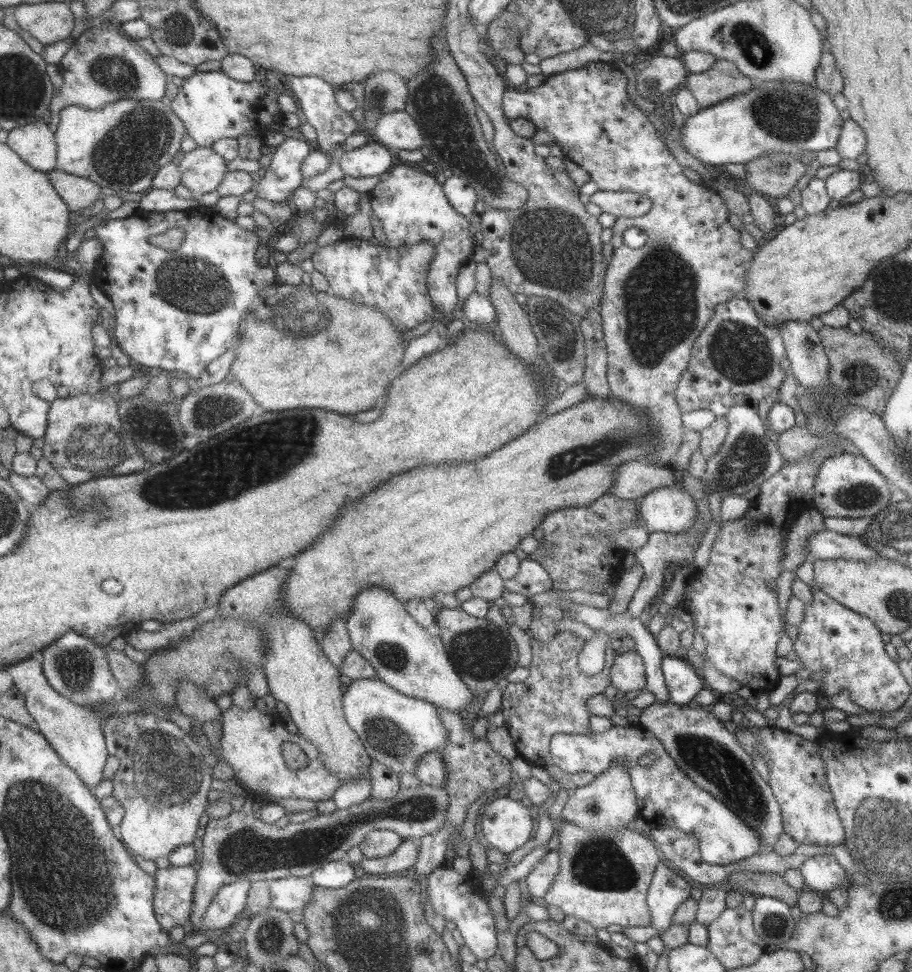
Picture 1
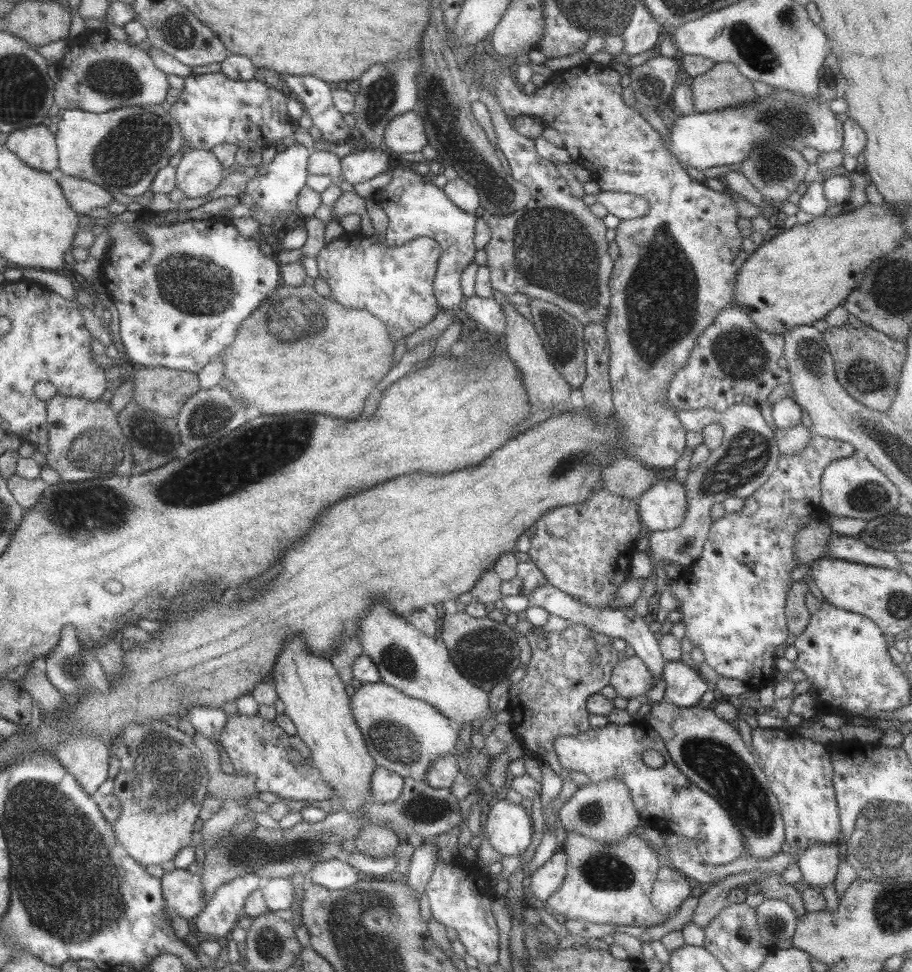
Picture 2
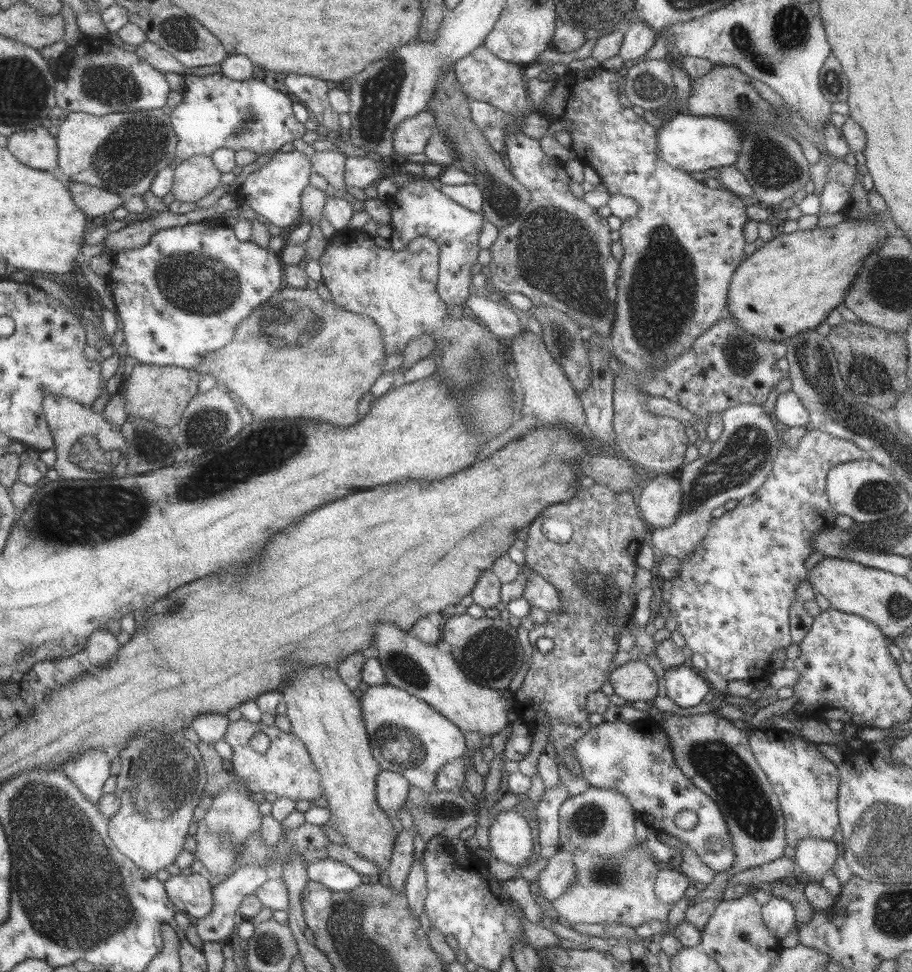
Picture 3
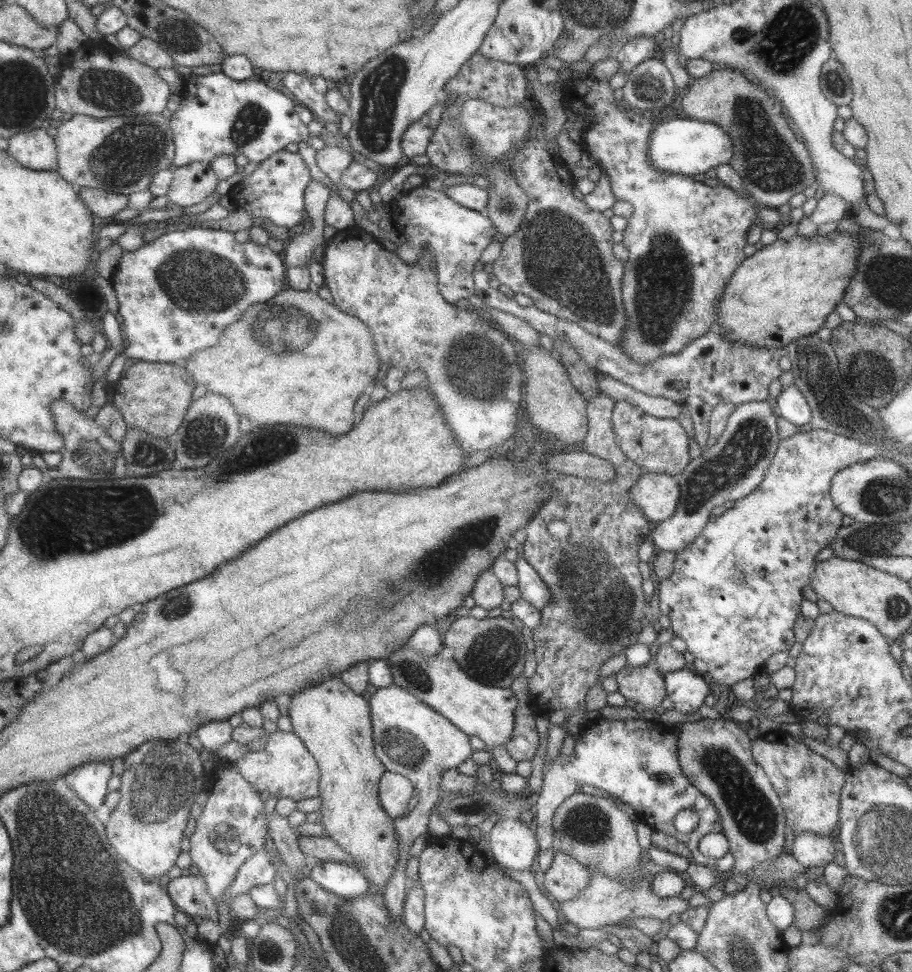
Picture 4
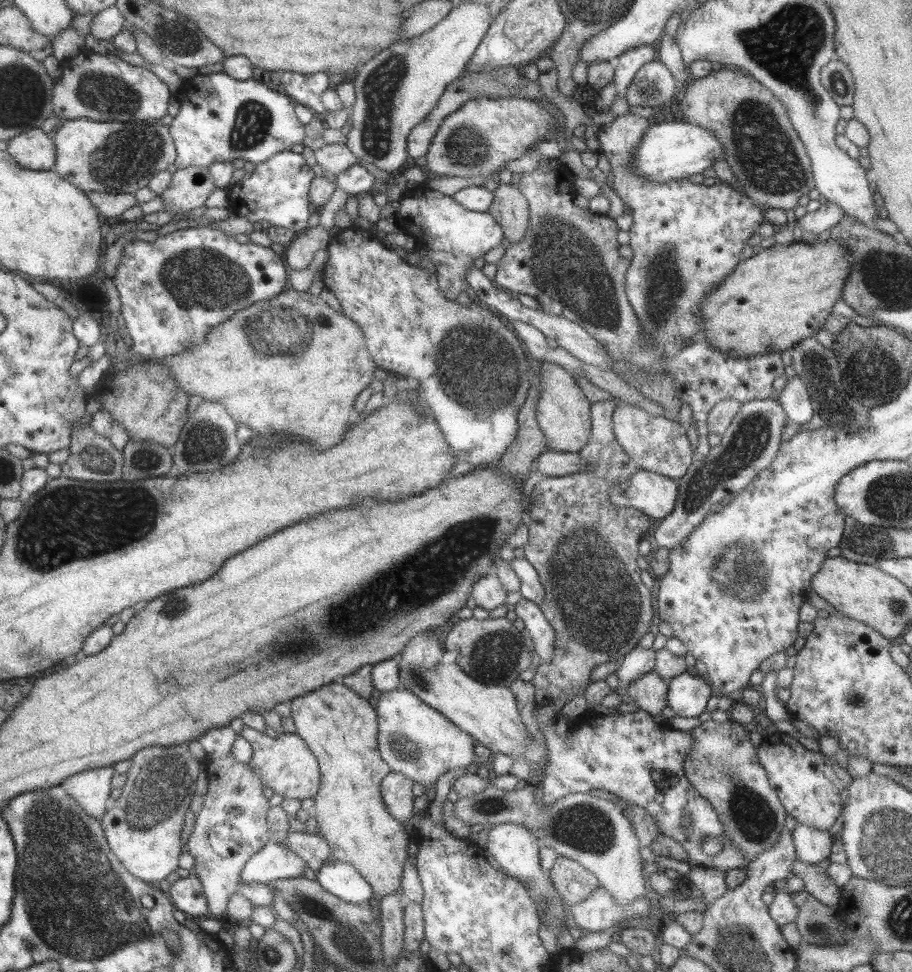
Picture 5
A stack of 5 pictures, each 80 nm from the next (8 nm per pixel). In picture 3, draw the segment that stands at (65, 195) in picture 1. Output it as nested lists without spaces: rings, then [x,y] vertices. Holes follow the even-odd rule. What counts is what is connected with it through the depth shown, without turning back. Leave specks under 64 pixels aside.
[[[66,182],[73,204],[90,220],[101,219],[103,214],[121,206],[124,199],[95,185]]]

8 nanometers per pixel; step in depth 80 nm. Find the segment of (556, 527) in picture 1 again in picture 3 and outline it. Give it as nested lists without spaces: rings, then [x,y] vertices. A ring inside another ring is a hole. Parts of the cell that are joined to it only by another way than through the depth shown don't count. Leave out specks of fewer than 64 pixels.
[[[585,482],[578,486],[576,495],[571,500],[556,502],[542,510],[526,530],[527,538],[524,540],[525,548],[522,550],[524,562],[559,591],[563,605],[558,612],[547,613],[547,620],[543,625],[528,625],[531,659],[519,688],[512,691],[511,711],[527,724],[527,729],[533,734],[543,729],[545,723],[549,723],[547,739],[555,751],[555,760],[558,764],[564,763],[574,776],[581,777],[580,768],[575,757],[571,756],[571,750],[573,743],[581,739],[581,736],[591,728],[585,708],[586,696],[594,690],[600,690],[613,668],[611,660],[618,651],[616,643],[617,635],[620,633],[618,626],[622,625],[617,622],[623,619],[624,623],[635,608],[636,595],[631,592],[631,583],[637,568],[635,555],[640,545],[648,541],[651,529],[642,520],[641,513],[633,502],[631,491],[613,492],[601,484]],[[555,513],[563,514],[572,527],[572,537],[565,543],[553,543],[541,532],[543,522]],[[542,636],[553,641],[552,649],[546,653],[540,653],[535,647],[535,640]]]

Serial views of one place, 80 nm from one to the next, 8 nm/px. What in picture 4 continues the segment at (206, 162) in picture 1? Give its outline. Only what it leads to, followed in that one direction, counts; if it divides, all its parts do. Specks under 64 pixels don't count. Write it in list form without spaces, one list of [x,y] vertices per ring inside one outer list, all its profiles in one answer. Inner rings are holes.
[[[195,161],[183,166],[177,167],[172,172],[172,179],[167,189],[168,206],[177,204],[182,208],[201,202],[206,196],[209,196],[217,186],[218,178],[210,167],[210,163]]]

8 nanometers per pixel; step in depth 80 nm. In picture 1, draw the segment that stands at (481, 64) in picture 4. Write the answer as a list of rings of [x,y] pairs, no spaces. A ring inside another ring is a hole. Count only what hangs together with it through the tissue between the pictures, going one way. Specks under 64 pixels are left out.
[[[591,61],[585,64],[583,68],[577,68],[572,71],[557,71],[553,75],[546,76],[541,84],[537,87],[529,87],[525,92],[519,92],[514,87],[506,88],[502,94],[502,111],[508,119],[524,118],[533,123],[533,126],[538,130],[543,130],[547,134],[553,136],[554,143],[561,148],[563,156],[573,161],[577,166],[580,166],[589,174],[590,180],[592,180],[599,190],[610,190],[611,192],[636,192],[646,196],[652,205],[650,209],[641,216],[635,218],[627,218],[624,216],[618,216],[611,225],[611,246],[613,246],[613,256],[607,263],[607,270],[605,270],[605,276],[603,276],[603,296],[601,296],[601,302],[599,302],[598,314],[601,316],[601,327],[603,333],[604,345],[606,348],[606,378],[609,386],[610,396],[613,400],[623,401],[630,404],[632,407],[643,411],[646,414],[646,419],[650,420],[652,429],[654,430],[654,437],[656,438],[656,444],[652,446],[650,454],[647,459],[651,462],[664,462],[671,464],[673,454],[676,452],[676,448],[681,442],[681,432],[685,430],[681,426],[681,420],[679,419],[679,406],[673,396],[673,391],[679,383],[679,376],[681,372],[687,368],[688,359],[690,358],[690,352],[697,338],[697,335],[701,333],[701,330],[705,328],[709,318],[713,316],[715,312],[715,306],[721,304],[721,302],[727,302],[729,298],[743,298],[747,293],[745,288],[745,271],[747,271],[747,264],[751,263],[752,252],[745,250],[739,243],[739,231],[732,228],[727,223],[727,215],[729,214],[726,204],[721,200],[721,197],[712,188],[705,187],[704,184],[694,184],[687,181],[685,176],[681,173],[682,166],[673,159],[673,155],[669,152],[663,140],[655,133],[653,124],[647,119],[647,114],[641,112],[636,105],[631,103],[631,100],[625,93],[625,85],[627,79],[625,75],[618,69],[612,66],[608,61]],[[635,226],[641,229],[647,236],[647,240],[641,248],[628,248],[623,244],[621,238],[622,232]]]

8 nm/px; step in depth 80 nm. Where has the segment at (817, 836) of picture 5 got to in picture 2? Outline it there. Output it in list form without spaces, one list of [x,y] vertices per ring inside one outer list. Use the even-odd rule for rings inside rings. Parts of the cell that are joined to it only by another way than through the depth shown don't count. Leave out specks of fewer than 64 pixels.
[[[837,842],[810,844],[797,857],[797,867],[802,880],[815,889],[831,884],[837,875],[841,852],[841,846]]]

